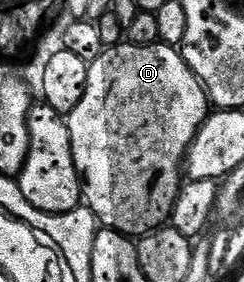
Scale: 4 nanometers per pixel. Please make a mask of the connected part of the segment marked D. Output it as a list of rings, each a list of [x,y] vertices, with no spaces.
[[[122,42],[106,47],[105,53],[89,65],[87,90],[83,90],[79,106],[67,113],[71,150],[81,176],[81,194],[97,216],[98,225],[114,228],[130,238],[140,238],[162,227],[170,219],[183,185],[189,143],[210,114],[205,88],[176,47],[160,42],[151,46]]]

